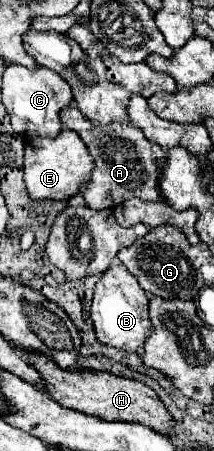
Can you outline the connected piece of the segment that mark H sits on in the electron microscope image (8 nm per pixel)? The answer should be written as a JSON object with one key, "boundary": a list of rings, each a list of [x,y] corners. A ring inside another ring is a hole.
{"boundary":[[[33,357],[27,359],[33,367],[39,369],[41,377],[45,379],[45,391],[63,407],[71,407],[75,411],[81,411],[85,415],[93,415],[105,421],[127,421],[127,423],[139,423],[145,427],[155,429],[161,435],[169,435],[175,421],[171,413],[165,409],[157,393],[133,379],[117,377],[113,373],[91,373],[91,371],[65,371],[59,365],[53,365],[47,357]]]}

